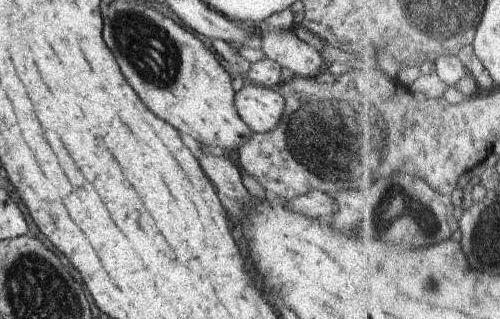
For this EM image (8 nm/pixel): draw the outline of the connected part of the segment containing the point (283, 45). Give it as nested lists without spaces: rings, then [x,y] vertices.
[[[259,26],[256,33],[261,38],[261,48],[267,59],[289,68],[296,76],[313,79],[324,70],[326,62],[319,51],[301,41],[295,32]]]

